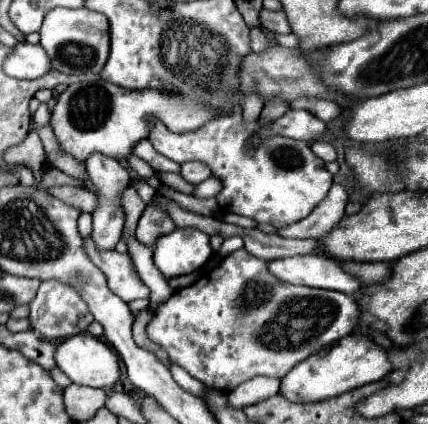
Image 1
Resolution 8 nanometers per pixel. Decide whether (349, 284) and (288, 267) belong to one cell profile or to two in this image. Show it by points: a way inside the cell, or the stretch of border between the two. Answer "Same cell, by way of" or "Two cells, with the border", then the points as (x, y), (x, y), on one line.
Same cell, by way of (342, 284)

